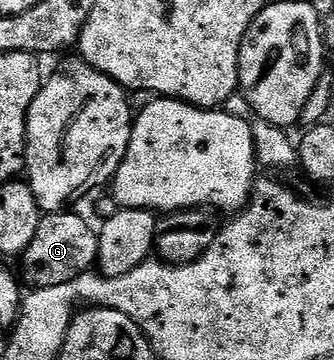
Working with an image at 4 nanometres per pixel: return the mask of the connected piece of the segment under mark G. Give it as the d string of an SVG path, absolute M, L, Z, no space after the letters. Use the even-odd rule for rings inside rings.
M74 210L43 215L42 221L38 223L36 238L28 242L21 254L21 279L31 289L64 286L64 282L72 282L72 278L91 271L97 265L99 239L96 228L93 228L84 217L77 216Z

